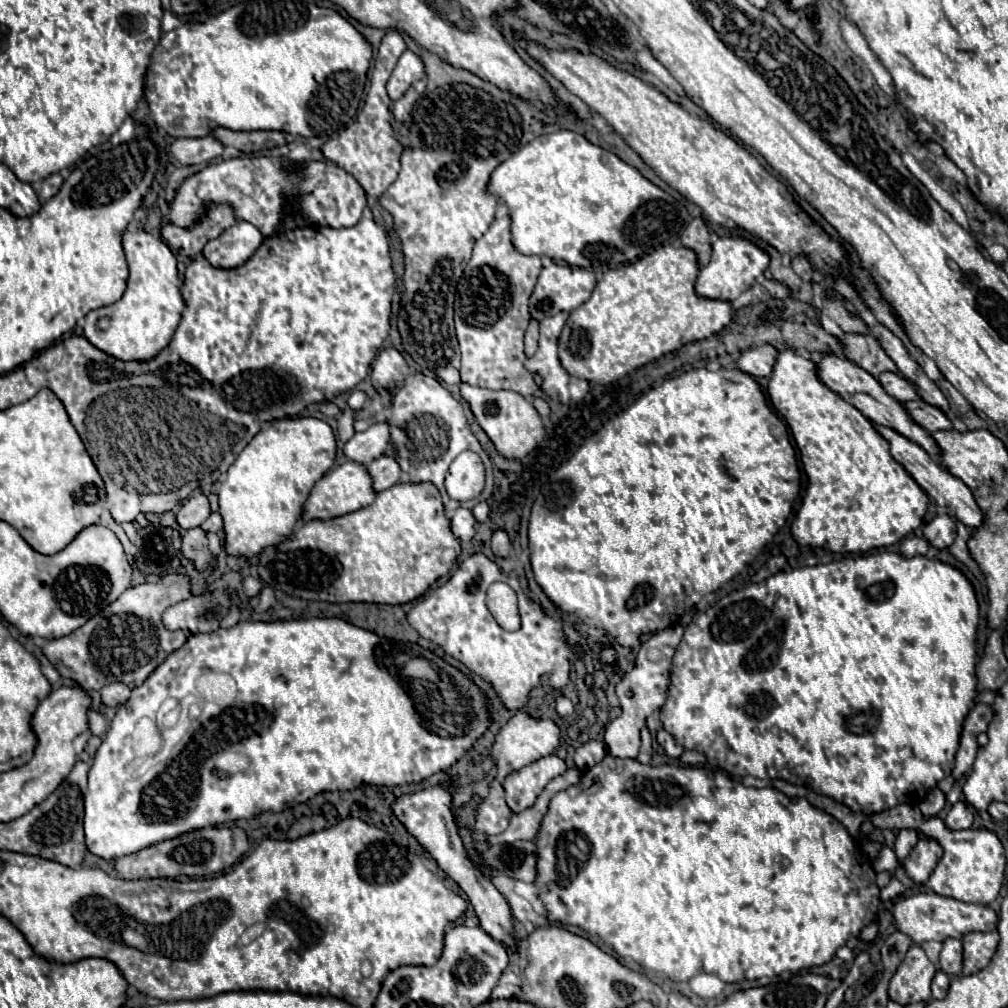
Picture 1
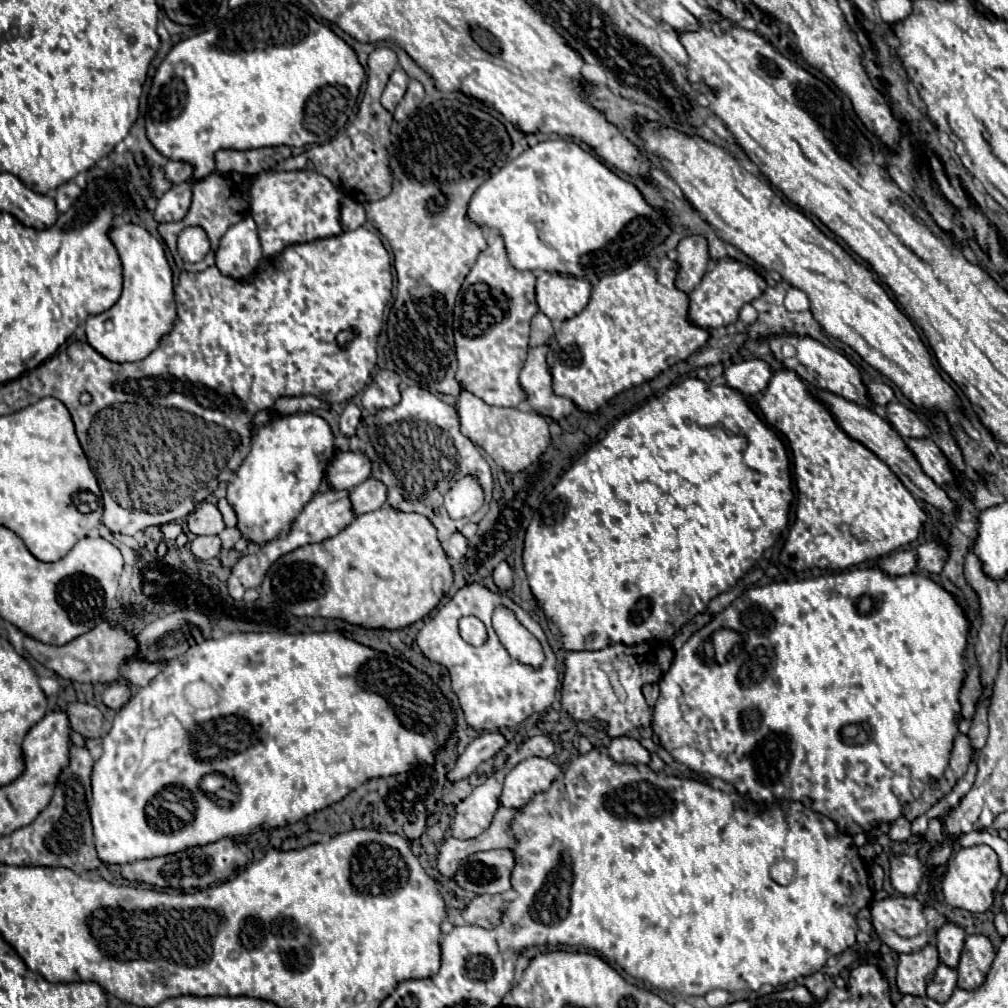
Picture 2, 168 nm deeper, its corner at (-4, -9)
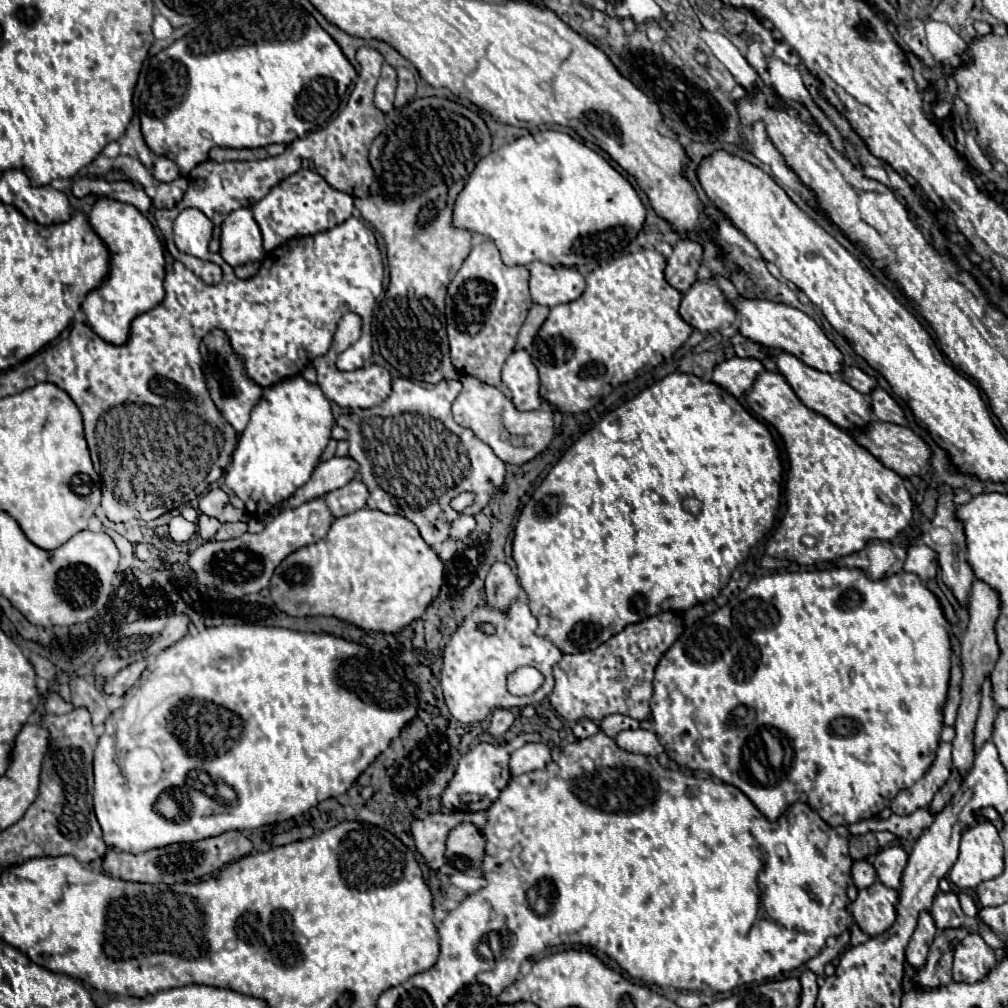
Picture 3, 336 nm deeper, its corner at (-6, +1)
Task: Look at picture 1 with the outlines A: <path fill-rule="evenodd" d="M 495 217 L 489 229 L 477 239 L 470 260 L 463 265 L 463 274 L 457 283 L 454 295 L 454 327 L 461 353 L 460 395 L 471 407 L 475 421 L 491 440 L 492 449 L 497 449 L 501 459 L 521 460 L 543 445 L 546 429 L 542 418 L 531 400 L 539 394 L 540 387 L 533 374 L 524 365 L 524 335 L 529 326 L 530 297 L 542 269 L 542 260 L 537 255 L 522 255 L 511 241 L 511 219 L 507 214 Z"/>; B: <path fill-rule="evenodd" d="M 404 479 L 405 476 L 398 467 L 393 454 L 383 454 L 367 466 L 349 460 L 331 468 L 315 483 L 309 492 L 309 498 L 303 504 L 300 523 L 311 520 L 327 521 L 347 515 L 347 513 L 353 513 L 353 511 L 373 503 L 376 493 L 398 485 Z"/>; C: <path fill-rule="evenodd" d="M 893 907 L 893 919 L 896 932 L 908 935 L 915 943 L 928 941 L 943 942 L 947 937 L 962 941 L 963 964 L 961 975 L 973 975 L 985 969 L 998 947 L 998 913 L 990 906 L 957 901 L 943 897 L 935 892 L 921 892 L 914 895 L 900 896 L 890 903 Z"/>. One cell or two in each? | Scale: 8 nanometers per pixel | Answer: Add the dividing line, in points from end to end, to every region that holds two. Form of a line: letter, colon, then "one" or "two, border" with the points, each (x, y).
A: two, border (462, 382), (493, 390), (514, 390), (530, 401)
B: two, border (365, 466), (365, 472), (372, 483), (372, 490), (375, 493)
C: two, border (995, 930), (973, 930), (967, 932), (960, 940)

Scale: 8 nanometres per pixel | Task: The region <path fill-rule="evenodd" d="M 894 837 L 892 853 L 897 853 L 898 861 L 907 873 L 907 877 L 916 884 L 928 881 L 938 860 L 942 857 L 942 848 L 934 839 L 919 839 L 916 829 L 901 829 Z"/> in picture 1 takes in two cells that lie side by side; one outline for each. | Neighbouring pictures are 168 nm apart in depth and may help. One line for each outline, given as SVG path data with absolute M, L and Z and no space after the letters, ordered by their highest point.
M901 829L898 833L893 839L896 841L895 847L892 843L892 853L894 857L897 853L897 857L899 857L897 863L901 864L902 860L905 859L906 855L909 855L911 849L917 845L920 839L917 837L918 830L916 829Z
M920 839L900 865L913 883L924 884L928 881L941 857L942 848L937 840Z

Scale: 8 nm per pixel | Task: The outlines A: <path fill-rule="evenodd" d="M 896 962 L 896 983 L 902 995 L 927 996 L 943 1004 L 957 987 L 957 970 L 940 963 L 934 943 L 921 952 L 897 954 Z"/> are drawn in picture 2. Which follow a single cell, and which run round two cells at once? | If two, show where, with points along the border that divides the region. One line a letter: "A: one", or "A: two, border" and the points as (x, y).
A: two, border (940, 963), (926, 986), (925, 992), (927, 995)

